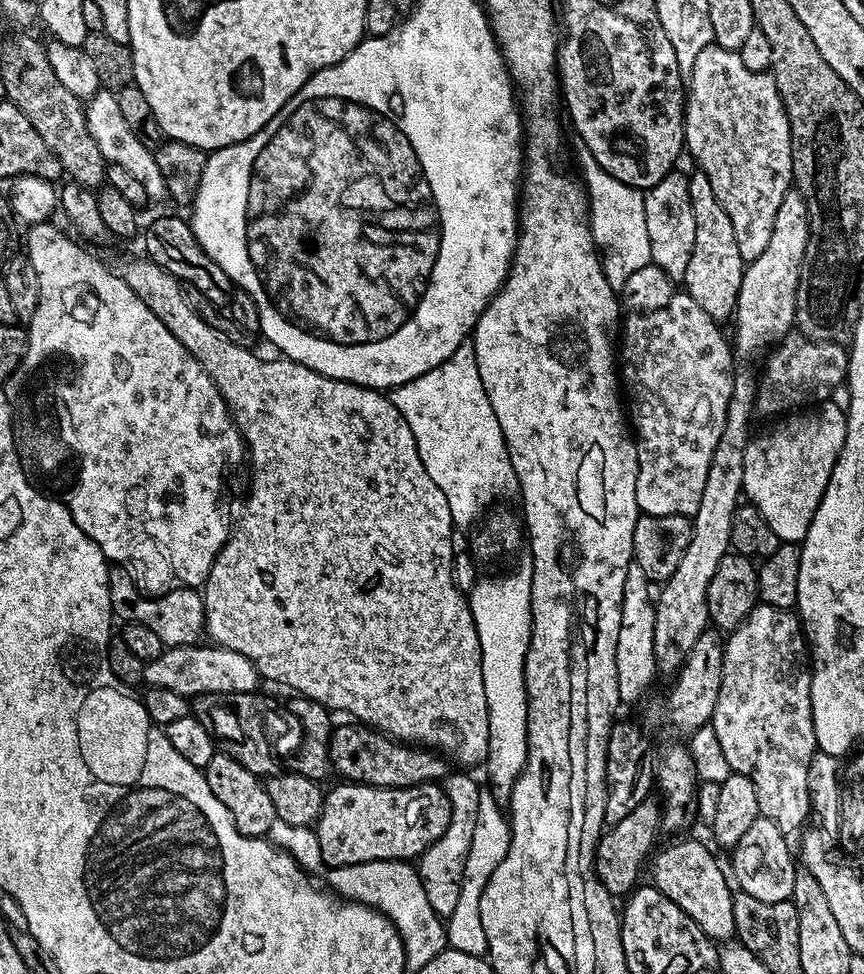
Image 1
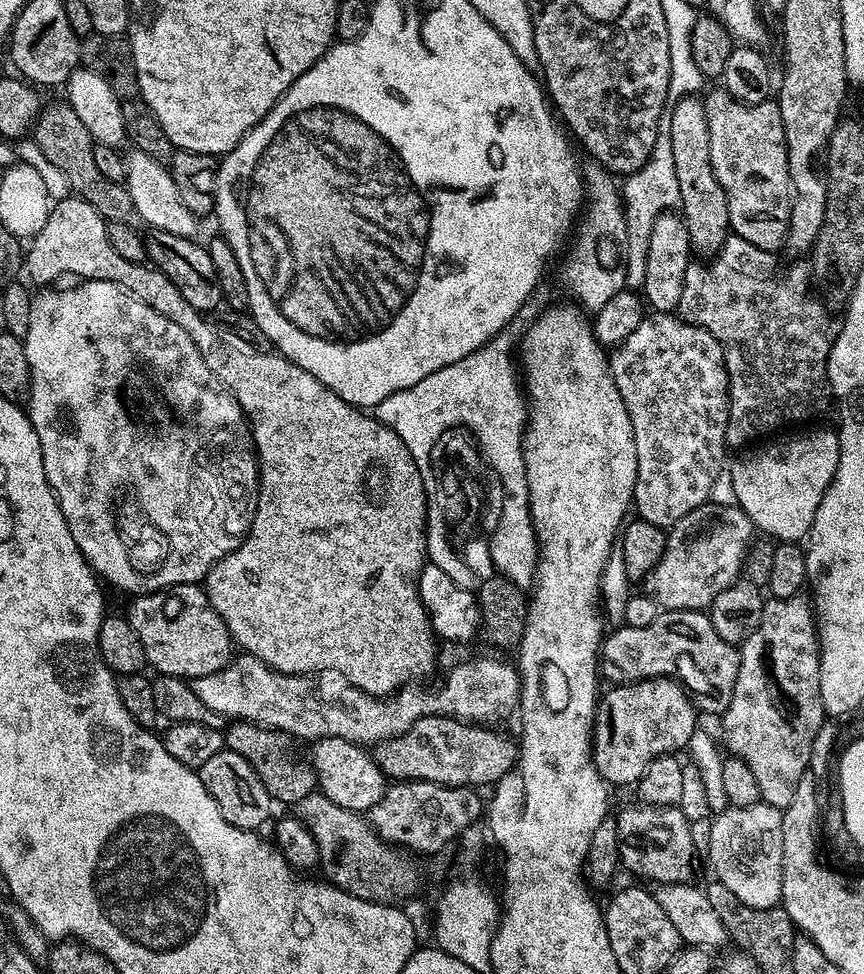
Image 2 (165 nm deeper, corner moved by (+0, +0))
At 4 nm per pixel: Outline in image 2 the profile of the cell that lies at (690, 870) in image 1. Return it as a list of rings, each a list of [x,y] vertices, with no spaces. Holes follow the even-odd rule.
[[[633,802],[614,816],[620,843],[620,863],[629,868],[636,876],[644,880],[653,880],[653,885],[687,884],[693,879],[692,863],[696,860],[696,840],[692,837],[693,825],[683,816],[680,807],[656,807],[654,805]]]

